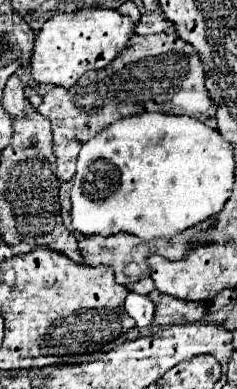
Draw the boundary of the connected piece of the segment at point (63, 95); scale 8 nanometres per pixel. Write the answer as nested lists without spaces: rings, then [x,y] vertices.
[[[132,35],[128,41],[128,49],[124,49],[110,67],[104,67],[100,71],[88,71],[78,79],[78,83],[70,89],[66,87],[52,87],[50,93],[44,95],[42,105],[38,107],[38,113],[50,119],[52,123],[53,152],[58,161],[58,179],[70,181],[76,173],[76,159],[80,147],[90,141],[98,131],[104,131],[112,121],[118,121],[122,117],[138,115],[144,111],[158,111],[168,115],[188,115],[204,125],[216,129],[214,119],[214,101],[208,97],[208,91],[204,87],[204,75],[202,75],[202,61],[194,55],[194,49],[188,43],[182,43],[176,35],[148,35],[138,37]]]

